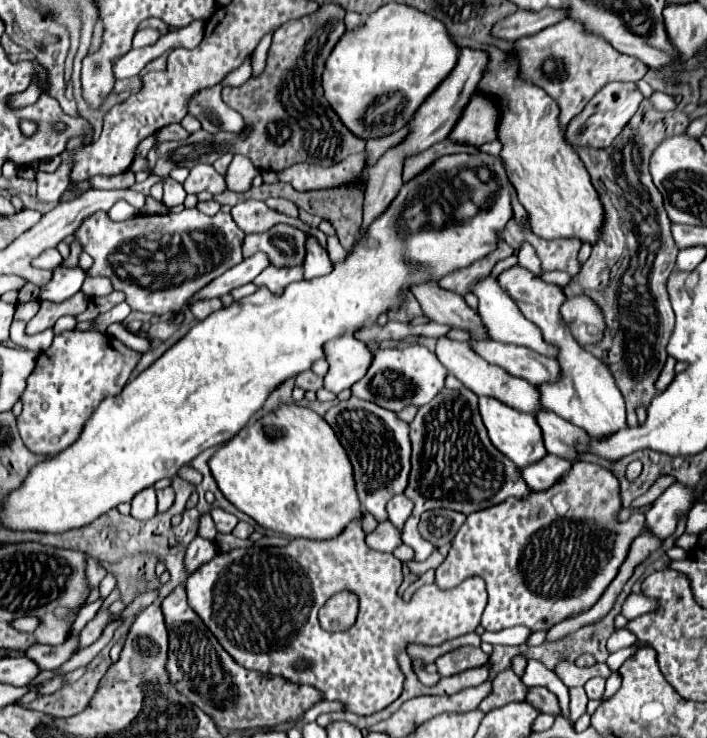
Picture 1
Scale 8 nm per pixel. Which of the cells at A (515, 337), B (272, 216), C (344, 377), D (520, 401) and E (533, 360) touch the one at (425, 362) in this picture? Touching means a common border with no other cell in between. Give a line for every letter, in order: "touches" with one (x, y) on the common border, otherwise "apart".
A: apart
B: apart
C: touches (365, 373)
D: touches (440, 362)
E: apart

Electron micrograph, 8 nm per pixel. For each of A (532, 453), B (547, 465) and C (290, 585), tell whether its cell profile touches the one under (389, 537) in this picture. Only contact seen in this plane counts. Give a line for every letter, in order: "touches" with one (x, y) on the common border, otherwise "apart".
A: apart
B: apart
C: touches (375, 549)

